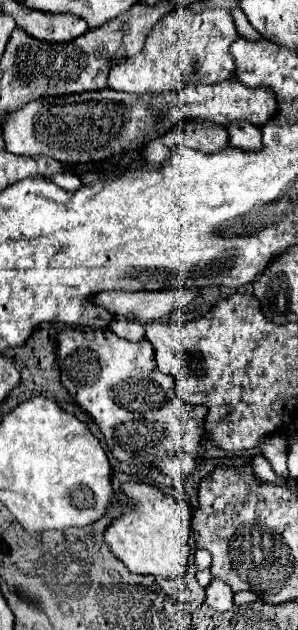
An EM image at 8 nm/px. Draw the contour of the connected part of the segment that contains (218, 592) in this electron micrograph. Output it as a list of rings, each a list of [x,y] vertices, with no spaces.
[[[212,579],[206,587],[206,603],[214,611],[228,611],[234,605],[232,595],[232,589],[222,579]]]

